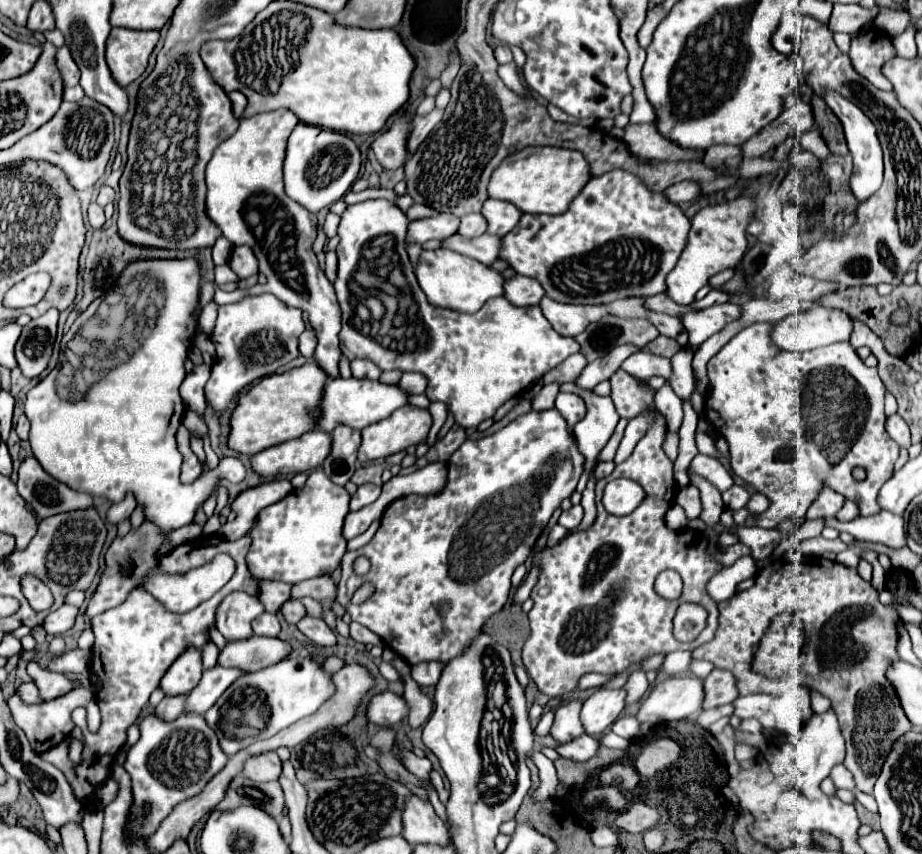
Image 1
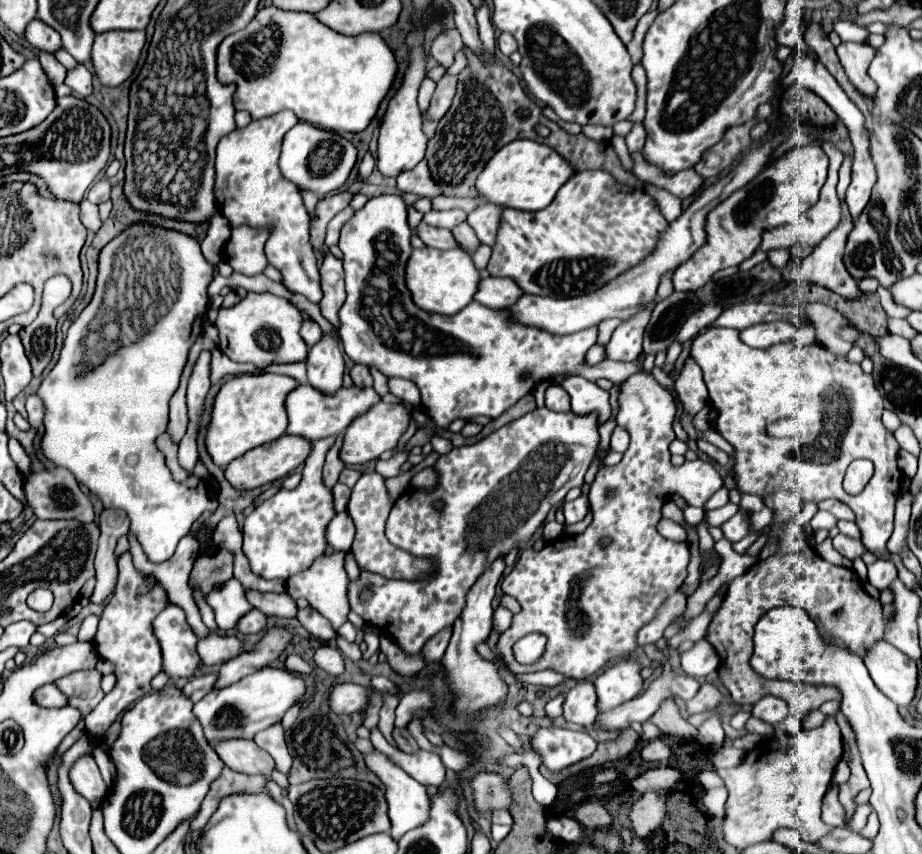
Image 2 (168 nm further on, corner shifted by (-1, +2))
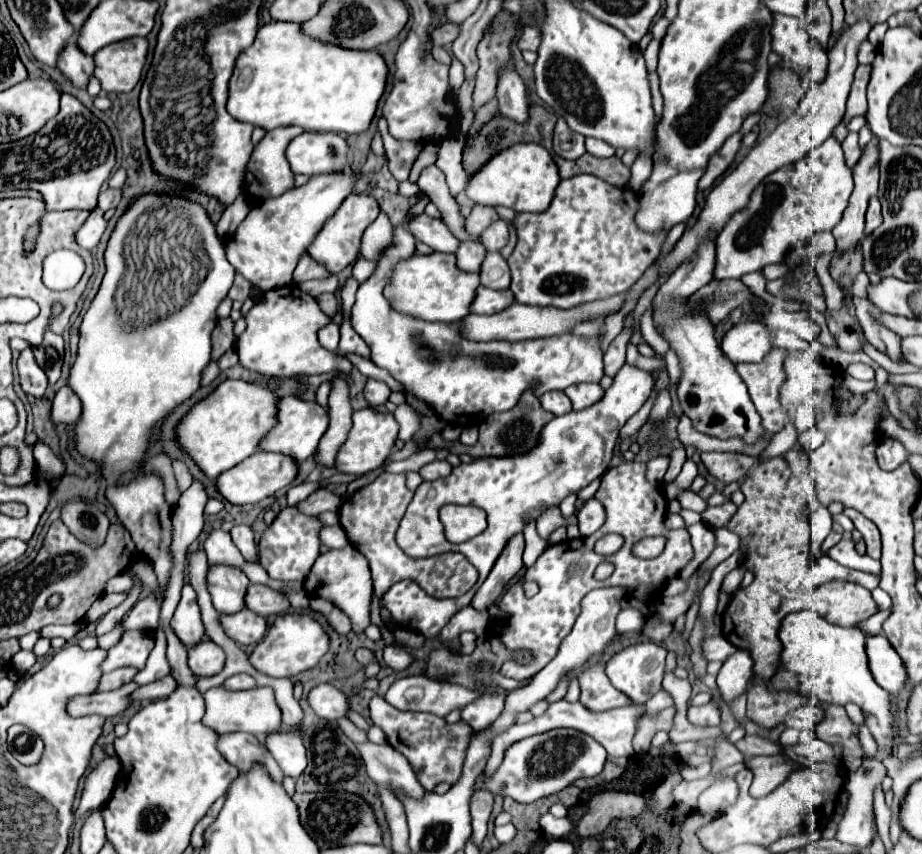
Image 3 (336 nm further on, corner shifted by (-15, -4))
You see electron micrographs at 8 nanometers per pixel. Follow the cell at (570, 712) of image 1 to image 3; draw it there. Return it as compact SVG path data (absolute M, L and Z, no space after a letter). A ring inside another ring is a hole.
M600 660L588 662L588 666L584 666L584 670L578 674L578 680L582 690L580 702L590 710L610 710L634 704L626 694L610 684L608 676L604 674L604 662Z

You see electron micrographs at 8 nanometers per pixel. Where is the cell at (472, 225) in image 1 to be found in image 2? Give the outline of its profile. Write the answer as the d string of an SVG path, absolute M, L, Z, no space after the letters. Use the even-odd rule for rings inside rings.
M468 222L458 224L458 226L452 230L452 234L454 234L456 242L458 242L466 252L470 252L470 254L480 246L480 240L476 238L474 228L470 228L470 224L468 224Z

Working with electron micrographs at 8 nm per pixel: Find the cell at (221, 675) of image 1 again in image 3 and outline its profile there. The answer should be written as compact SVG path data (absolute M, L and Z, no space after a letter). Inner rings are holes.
M286 612L274 620L274 624L268 628L262 642L256 644L254 652L250 654L250 662L262 674L276 676L276 678L280 676L292 678L298 672L314 668L320 662L320 658L328 652L328 648L330 648L330 638L318 620L314 620L310 614Z

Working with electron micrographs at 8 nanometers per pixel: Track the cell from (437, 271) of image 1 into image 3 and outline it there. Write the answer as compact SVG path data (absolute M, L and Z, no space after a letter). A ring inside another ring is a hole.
M414 254L408 260L400 260L392 268L388 288L384 288L384 296L400 314L408 314L412 318L420 318L426 322L454 322L464 318L480 286L478 274L468 274L458 270L454 254Z

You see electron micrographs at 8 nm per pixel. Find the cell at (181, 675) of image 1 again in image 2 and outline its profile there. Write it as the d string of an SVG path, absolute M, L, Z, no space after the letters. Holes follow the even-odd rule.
M176 604L164 608L154 620L154 634L162 646L164 672L168 678L178 680L194 676L200 666L196 652L198 638L188 626L182 608Z

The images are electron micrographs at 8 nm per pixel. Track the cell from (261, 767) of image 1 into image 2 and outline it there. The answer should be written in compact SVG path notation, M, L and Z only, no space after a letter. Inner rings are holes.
M224 740L214 746L222 762L244 774L270 776L274 770L274 760L268 752L262 752L254 740Z

